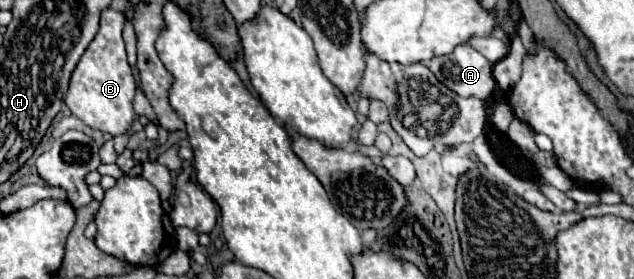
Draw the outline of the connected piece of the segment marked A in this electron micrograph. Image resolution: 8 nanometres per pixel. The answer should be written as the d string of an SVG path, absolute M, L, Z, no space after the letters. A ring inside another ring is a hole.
M470 44L458 46L452 54L432 58L430 70L444 86L464 98L476 96L486 100L496 88L492 64Z

